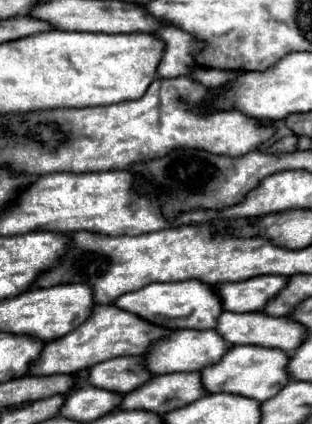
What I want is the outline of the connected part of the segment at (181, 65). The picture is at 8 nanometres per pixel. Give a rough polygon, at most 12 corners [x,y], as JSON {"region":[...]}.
{"region":[[160,26],[160,78],[188,76],[204,46],[180,28]]}

